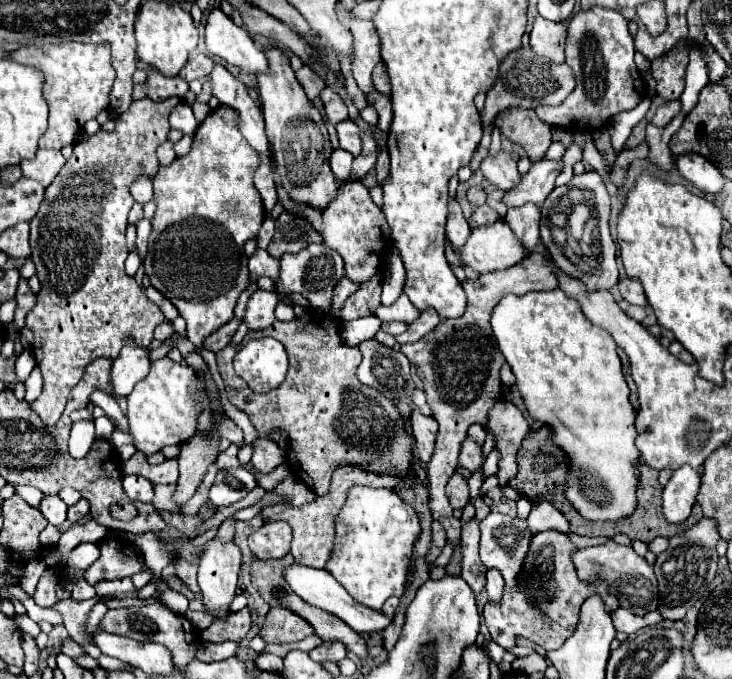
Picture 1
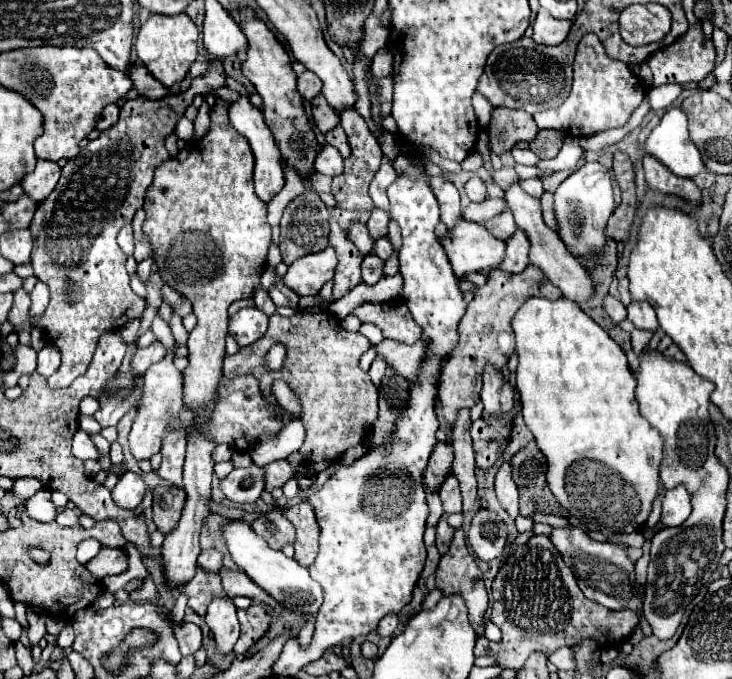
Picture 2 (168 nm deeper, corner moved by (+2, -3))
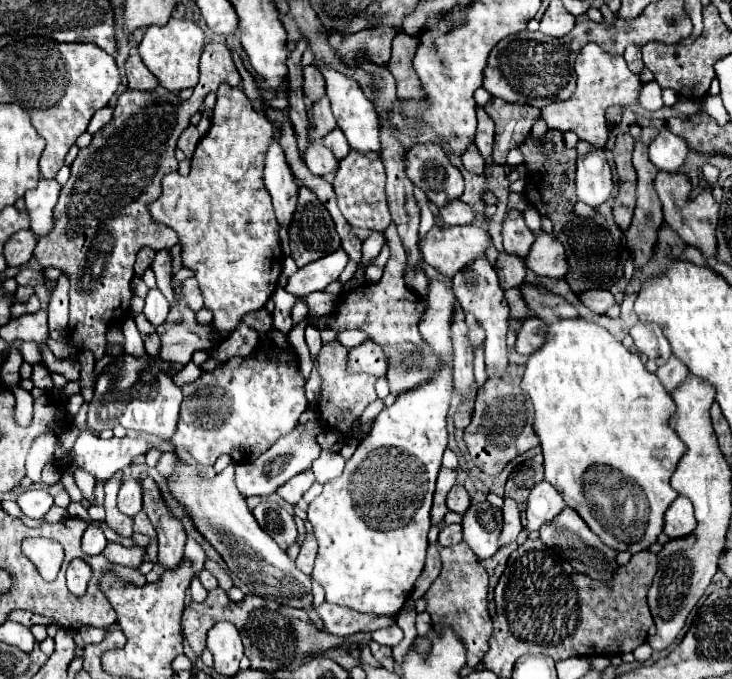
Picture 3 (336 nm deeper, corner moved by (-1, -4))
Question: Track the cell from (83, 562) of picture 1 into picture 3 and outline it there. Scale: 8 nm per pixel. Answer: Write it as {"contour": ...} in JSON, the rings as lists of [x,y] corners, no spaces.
{"contour":[[[90,525],[82,535],[82,551],[86,555],[98,555],[106,547],[106,537],[98,525]]]}

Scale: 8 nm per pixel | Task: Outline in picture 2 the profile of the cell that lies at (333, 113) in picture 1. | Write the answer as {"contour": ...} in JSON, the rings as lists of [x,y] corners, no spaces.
{"contour":[[[323,94],[315,96],[315,100],[311,104],[313,104],[313,120],[315,120],[315,126],[323,134],[327,134],[329,130],[333,130],[339,124],[337,110],[331,108],[331,104],[327,104],[327,100],[325,100]]]}

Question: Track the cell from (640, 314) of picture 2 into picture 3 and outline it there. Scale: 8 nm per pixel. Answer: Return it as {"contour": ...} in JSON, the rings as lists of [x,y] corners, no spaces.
{"contour":[[[638,321],[632,329],[630,335],[634,339],[634,345],[640,353],[644,353],[650,361],[654,361],[658,367],[664,365],[672,351],[670,351],[670,343],[666,341],[666,337],[662,335],[662,329],[654,323],[642,323]]]}

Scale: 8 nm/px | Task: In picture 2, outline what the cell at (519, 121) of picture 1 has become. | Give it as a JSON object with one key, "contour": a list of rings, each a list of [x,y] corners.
{"contour":[[[493,108],[487,130],[491,148],[497,154],[511,150],[517,142],[533,142],[539,132],[531,114],[511,108]]]}

